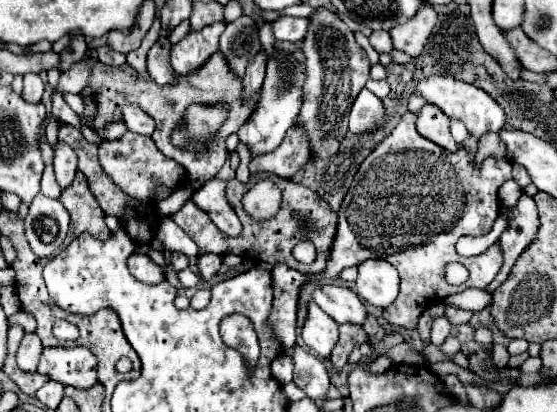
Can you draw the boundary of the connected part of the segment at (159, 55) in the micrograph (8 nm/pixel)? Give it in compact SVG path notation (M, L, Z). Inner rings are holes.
M160 38L148 52L148 72L158 84L168 84L174 80L174 70L168 60L170 46L172 44L168 42L168 38Z

